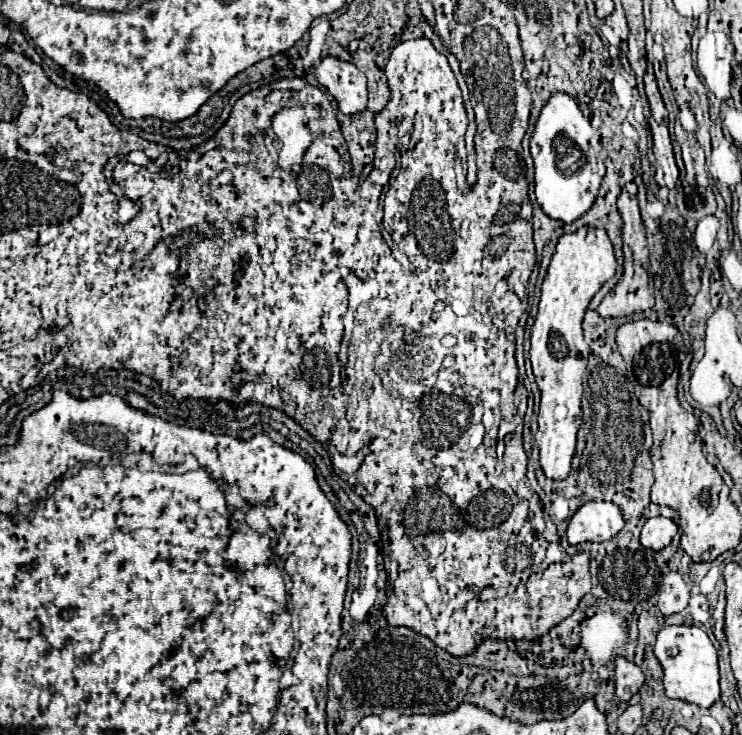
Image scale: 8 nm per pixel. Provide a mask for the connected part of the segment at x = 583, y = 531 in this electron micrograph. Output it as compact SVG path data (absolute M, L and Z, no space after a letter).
M590 500L582 504L568 522L568 542L580 544L586 540L604 542L614 538L624 528L622 512L616 504L604 500Z

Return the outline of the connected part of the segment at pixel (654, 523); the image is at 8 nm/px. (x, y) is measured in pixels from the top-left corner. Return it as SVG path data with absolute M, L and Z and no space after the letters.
M656 516L656 518L650 518L644 528L642 528L642 536L640 536L640 542L644 548L650 548L650 550L662 550L666 548L674 534L678 532L678 526L664 516Z

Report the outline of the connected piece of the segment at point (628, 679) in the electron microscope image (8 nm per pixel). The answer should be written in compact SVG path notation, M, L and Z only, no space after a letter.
M622 656L616 658L614 672L616 672L614 674L616 698L622 700L622 702L628 702L630 696L636 694L640 690L640 686L644 684L644 674L642 674L642 670L634 662L630 662L630 660L622 658Z

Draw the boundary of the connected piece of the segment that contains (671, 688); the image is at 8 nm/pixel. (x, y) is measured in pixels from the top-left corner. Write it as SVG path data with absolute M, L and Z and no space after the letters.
M666 626L658 632L654 654L664 668L664 690L668 698L694 702L710 708L720 698L718 686L718 652L706 632L698 626Z

